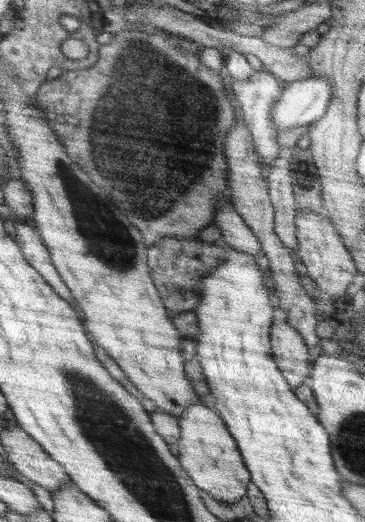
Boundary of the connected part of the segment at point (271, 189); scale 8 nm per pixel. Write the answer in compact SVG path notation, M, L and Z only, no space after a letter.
M282 147L277 158L273 160L270 174L266 178L270 204L274 209L274 230L277 237L285 244L291 253L298 257L298 239L294 217L301 208L294 199L292 184L290 183L290 169L288 161L291 159L293 148Z

